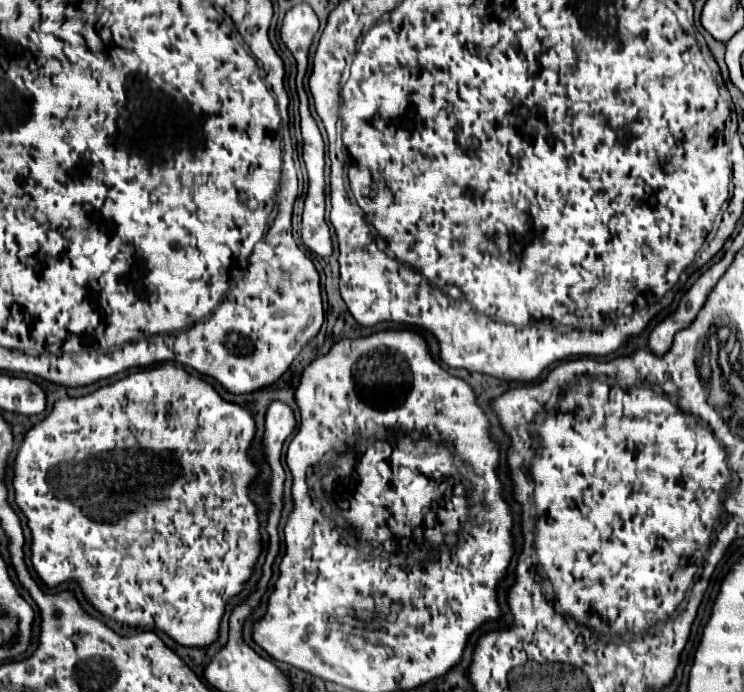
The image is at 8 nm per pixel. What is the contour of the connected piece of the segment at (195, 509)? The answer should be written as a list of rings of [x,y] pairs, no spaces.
[[[173,362],[133,372],[127,378],[103,386],[97,392],[83,398],[59,400],[51,410],[51,414],[41,424],[37,424],[27,432],[13,464],[15,500],[23,510],[23,514],[27,516],[29,520],[27,524],[33,534],[31,562],[35,572],[49,588],[55,588],[69,580],[77,582],[83,588],[87,600],[99,612],[103,612],[105,616],[117,622],[131,624],[143,630],[159,628],[165,634],[169,634],[173,640],[177,640],[181,646],[211,644],[213,640],[217,640],[219,620],[225,612],[225,602],[243,588],[243,582],[251,576],[251,568],[257,562],[261,548],[257,510],[255,504],[249,500],[249,492],[247,492],[249,482],[257,472],[247,458],[247,448],[253,440],[253,432],[255,432],[255,422],[245,408],[231,402],[223,402],[211,384],[189,374],[183,366]]]

